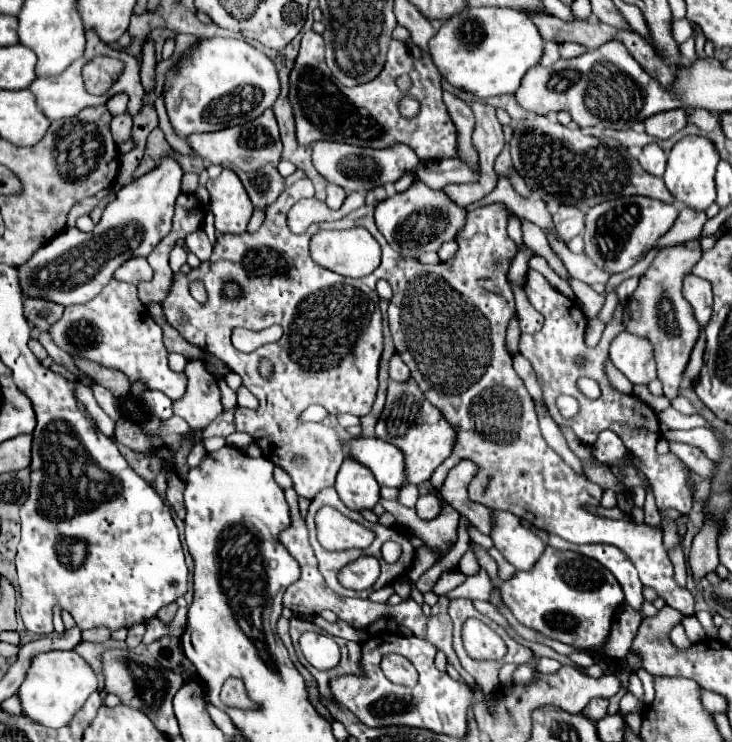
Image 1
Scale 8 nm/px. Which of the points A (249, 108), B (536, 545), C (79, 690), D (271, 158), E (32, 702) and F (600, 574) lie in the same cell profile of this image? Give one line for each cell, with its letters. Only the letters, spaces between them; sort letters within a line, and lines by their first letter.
A
B
C E
D
F

